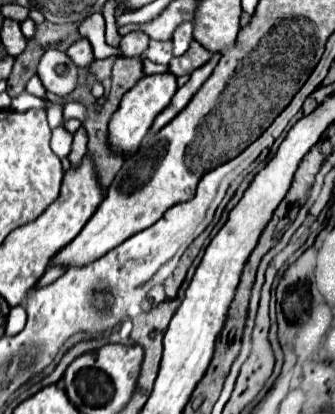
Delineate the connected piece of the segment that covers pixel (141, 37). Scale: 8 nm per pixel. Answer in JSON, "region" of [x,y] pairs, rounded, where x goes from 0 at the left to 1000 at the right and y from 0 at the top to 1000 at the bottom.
{"region":[[[418,72],[382,77],[358,97],[358,111],[352,116],[358,116],[364,135],[376,135],[376,140],[388,140],[388,135],[424,135],[430,121],[442,116],[442,87],[430,77],[418,77]]]}

